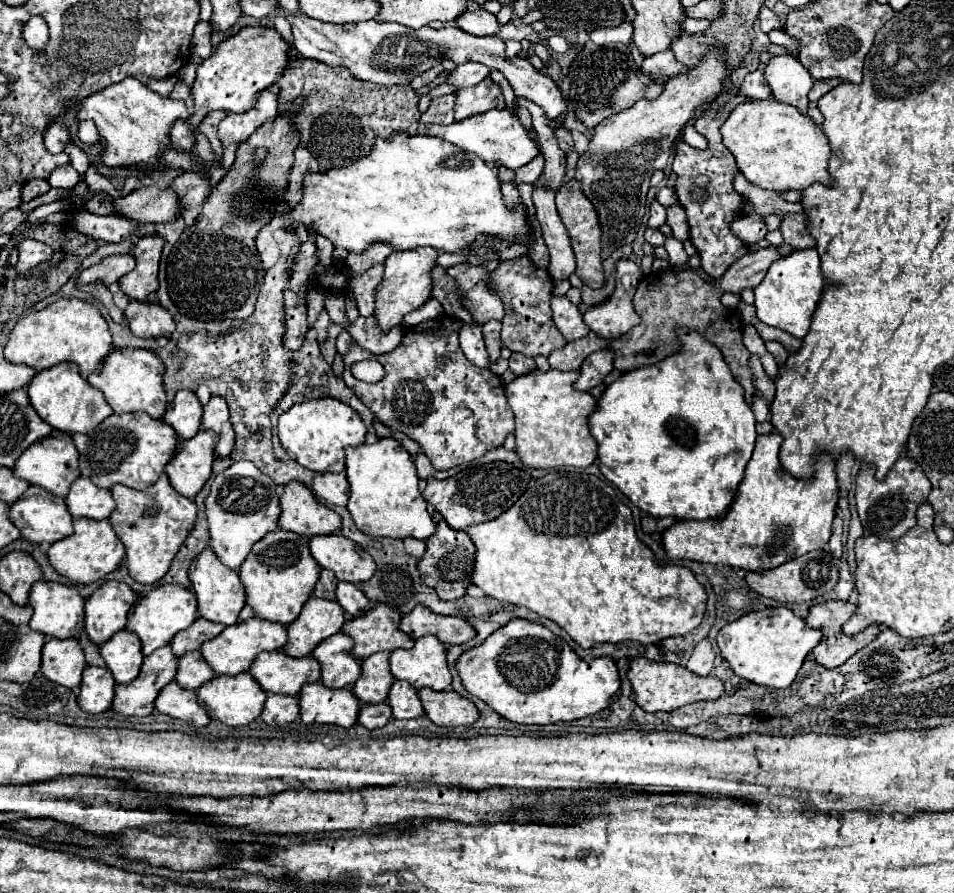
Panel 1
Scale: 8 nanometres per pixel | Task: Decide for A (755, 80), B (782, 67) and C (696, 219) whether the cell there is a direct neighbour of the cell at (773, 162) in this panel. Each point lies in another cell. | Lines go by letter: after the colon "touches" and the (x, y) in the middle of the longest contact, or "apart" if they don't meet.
A: touches (760, 98)
B: touches (789, 104)
C: touches (721, 135)

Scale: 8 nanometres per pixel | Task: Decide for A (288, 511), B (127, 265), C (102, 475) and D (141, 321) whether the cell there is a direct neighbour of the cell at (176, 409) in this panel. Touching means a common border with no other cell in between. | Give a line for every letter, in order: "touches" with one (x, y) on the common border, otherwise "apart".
A: apart
B: apart
C: touches (172, 427)
D: apart

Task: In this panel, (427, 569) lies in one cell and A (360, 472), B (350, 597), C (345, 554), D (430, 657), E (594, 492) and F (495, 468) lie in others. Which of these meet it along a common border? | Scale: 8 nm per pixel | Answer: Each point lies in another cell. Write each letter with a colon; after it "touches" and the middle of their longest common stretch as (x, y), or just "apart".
A: touches (434, 523)
B: apart
C: apart
D: apart
E: touches (474, 554)
F: touches (445, 520)

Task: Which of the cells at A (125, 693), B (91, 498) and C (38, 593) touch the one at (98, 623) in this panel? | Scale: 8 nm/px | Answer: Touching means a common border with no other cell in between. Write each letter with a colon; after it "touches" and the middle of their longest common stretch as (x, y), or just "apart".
A: apart
B: apart
C: touches (84, 614)

